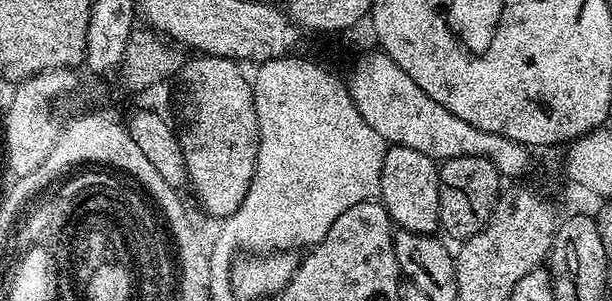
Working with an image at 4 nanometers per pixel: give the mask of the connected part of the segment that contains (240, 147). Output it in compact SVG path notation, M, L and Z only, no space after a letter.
M194 57L194 60L183 62L181 71L176 76L176 83L182 86L182 92L178 95L178 103L182 106L182 131L180 127L180 144L182 148L183 164L186 167L185 182L190 183L194 190L194 195L198 198L198 203L210 215L215 215L218 221L227 219L244 201L244 197L250 188L250 182L256 169L258 160L258 146L260 145L260 129L258 128L258 118L256 117L256 105L254 104L254 88L249 78L242 76L242 71L237 62L233 59L216 59L213 57Z

